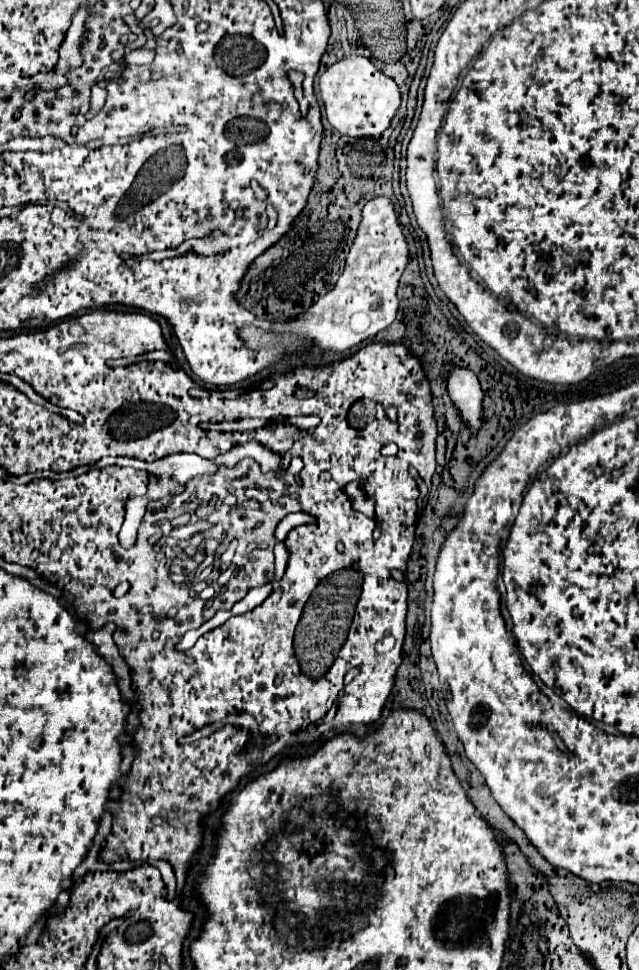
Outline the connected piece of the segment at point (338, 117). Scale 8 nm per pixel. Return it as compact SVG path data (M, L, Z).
M352 55L334 63L320 75L320 95L332 127L344 135L380 137L400 107L400 89L370 58Z

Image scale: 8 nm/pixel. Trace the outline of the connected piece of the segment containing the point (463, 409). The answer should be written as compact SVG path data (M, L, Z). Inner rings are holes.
M454 369L448 377L448 393L460 415L476 431L482 425L482 399L484 399L476 375L468 369Z

